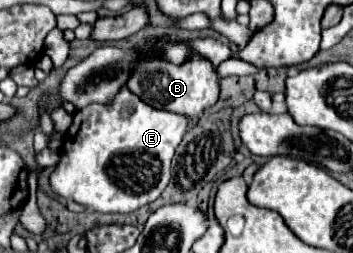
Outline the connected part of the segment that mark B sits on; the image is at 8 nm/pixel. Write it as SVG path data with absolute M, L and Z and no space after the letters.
M162 56L138 60L134 64L134 72L130 72L130 80L126 86L146 104L154 108L166 108L170 112L186 114L192 118L192 124L198 120L200 112L212 106L218 100L218 76L214 68L210 68L208 60L194 56L194 60L186 60L186 64L166 64Z

